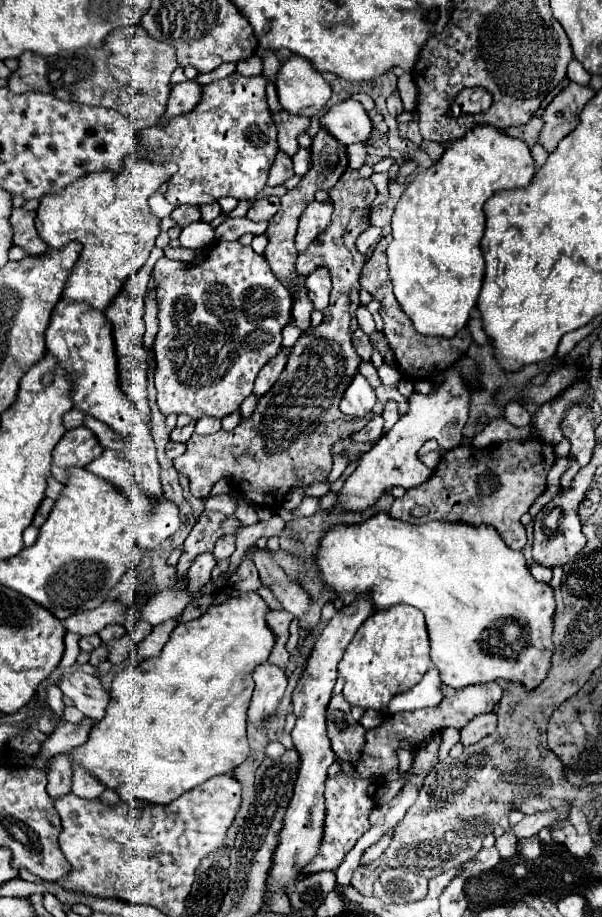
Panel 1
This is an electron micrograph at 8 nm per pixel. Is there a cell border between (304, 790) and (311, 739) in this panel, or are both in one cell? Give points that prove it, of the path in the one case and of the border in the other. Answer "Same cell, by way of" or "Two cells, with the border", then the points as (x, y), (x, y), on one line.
Same cell, by way of (313, 767)

